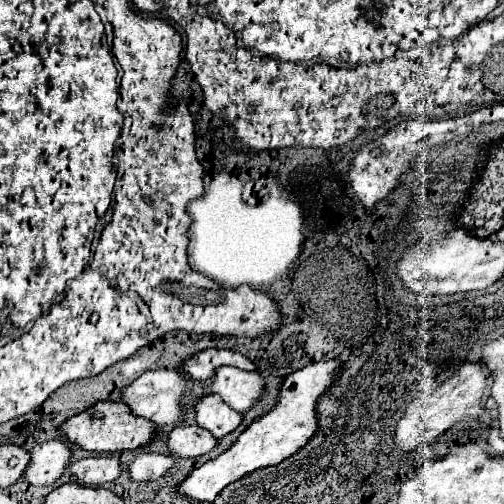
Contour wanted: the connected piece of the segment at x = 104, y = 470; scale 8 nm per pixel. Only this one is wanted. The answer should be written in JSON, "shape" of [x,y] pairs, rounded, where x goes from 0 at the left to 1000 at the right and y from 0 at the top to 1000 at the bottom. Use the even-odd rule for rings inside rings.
{"shape":[[[179,905],[131,925],[131,937],[151,948],[155,960],[167,964],[202,964],[238,940],[238,913],[214,905]]]}

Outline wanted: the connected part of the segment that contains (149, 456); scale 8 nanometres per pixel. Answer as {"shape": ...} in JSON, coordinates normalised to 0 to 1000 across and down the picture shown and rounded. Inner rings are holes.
{"shape":[[[274,897],[262,917],[254,917],[250,937],[258,940],[258,952],[310,952],[321,940],[329,940],[341,929],[341,905],[329,901],[306,901],[306,897]]]}

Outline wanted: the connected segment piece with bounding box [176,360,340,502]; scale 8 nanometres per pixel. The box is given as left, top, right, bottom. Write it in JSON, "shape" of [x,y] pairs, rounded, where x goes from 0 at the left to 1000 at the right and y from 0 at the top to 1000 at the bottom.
{"shape":[[[651,714],[651,718],[611,722],[611,726],[563,746],[563,754],[556,762],[556,786],[552,786],[552,798],[544,802],[544,810],[528,813],[508,833],[500,833],[496,845],[468,869],[468,877],[460,877],[460,885],[452,893],[444,893],[437,905],[377,933],[377,940],[349,964],[349,976],[377,992],[421,996],[429,988],[429,980],[456,956],[464,956],[464,952],[480,948],[484,940],[512,933],[520,925],[548,925],[563,909],[579,905],[627,857],[627,821],[623,821],[627,790],[659,762],[663,742],[671,742],[671,738],[675,738],[675,718]]]}

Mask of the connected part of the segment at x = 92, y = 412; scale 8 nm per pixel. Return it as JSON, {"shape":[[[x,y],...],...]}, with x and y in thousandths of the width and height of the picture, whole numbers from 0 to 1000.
{"shape":[[[206,794],[206,798],[187,798],[167,817],[139,825],[131,837],[115,845],[115,857],[127,861],[135,877],[175,897],[242,897],[242,893],[266,893],[274,885],[286,885],[302,869],[306,849],[310,845],[298,833],[262,825],[242,798]]]}

